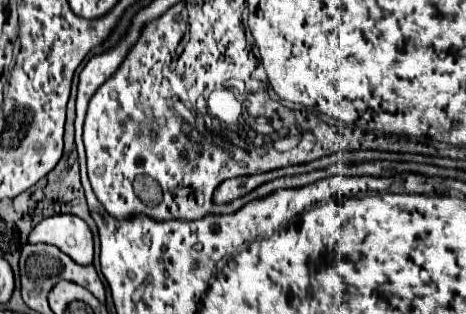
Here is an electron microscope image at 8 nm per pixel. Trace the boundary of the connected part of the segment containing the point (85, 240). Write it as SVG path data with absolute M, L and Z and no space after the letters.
M53 215L49 219L43 219L31 231L29 243L55 245L79 265L93 263L93 233L89 225L77 215Z

